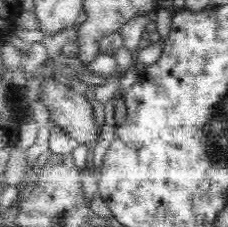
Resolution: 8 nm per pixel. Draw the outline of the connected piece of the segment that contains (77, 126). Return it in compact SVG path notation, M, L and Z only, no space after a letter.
M51 75L43 82L43 104L51 112L51 119L65 131L76 145L98 141L98 127L93 115L93 101L89 94L67 90L52 81Z

